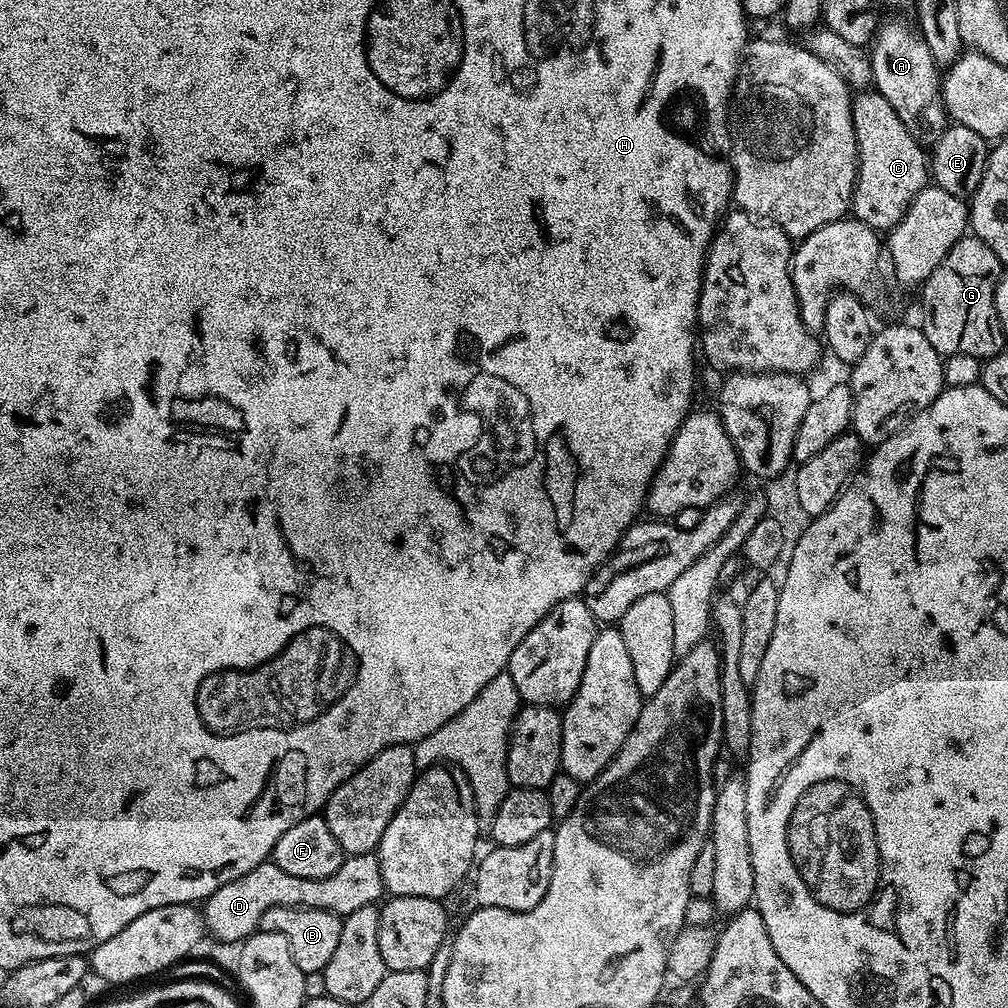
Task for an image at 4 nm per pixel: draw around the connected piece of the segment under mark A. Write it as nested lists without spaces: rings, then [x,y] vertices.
[[[892,18],[889,24],[881,23],[876,29],[876,35],[870,45],[870,55],[872,60],[873,76],[872,83],[874,85],[875,91],[882,94],[882,98],[886,98],[886,102],[890,102],[890,106],[894,106],[894,111],[898,113],[898,118],[902,118],[902,126],[906,126],[906,130],[910,130],[910,134],[914,139],[919,140],[921,145],[931,146],[936,143],[936,139],[943,134],[945,128],[948,127],[950,121],[948,118],[948,112],[944,108],[944,99],[940,93],[940,86],[942,83],[942,72],[941,69],[934,62],[934,58],[930,54],[930,46],[926,46],[926,42],[920,37],[919,31],[911,23],[908,24],[904,21],[904,18]]]

